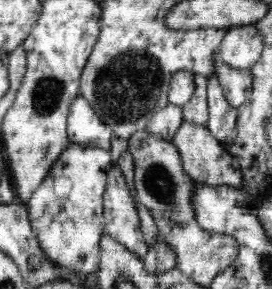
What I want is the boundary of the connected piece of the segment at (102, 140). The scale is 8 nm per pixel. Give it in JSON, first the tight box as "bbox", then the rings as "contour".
{"bbox":[67,96,112,149],"contour":[[[78,96],[70,104],[67,117],[67,134],[71,143],[93,145],[100,149],[112,149],[112,128],[108,129],[96,115],[94,108],[85,97]]]}

